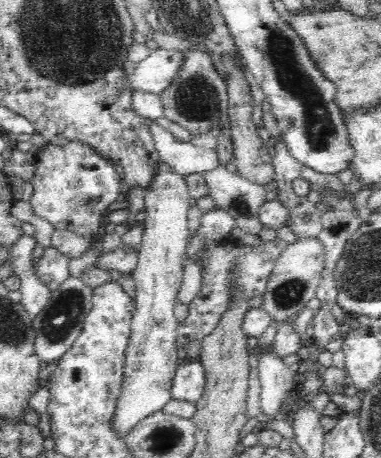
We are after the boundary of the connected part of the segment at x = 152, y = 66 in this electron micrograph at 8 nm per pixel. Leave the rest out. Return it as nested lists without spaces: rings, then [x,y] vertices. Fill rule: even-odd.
[[[158,48],[146,59],[134,64],[134,71],[125,73],[125,87],[129,91],[143,91],[160,95],[177,74],[182,51]]]

